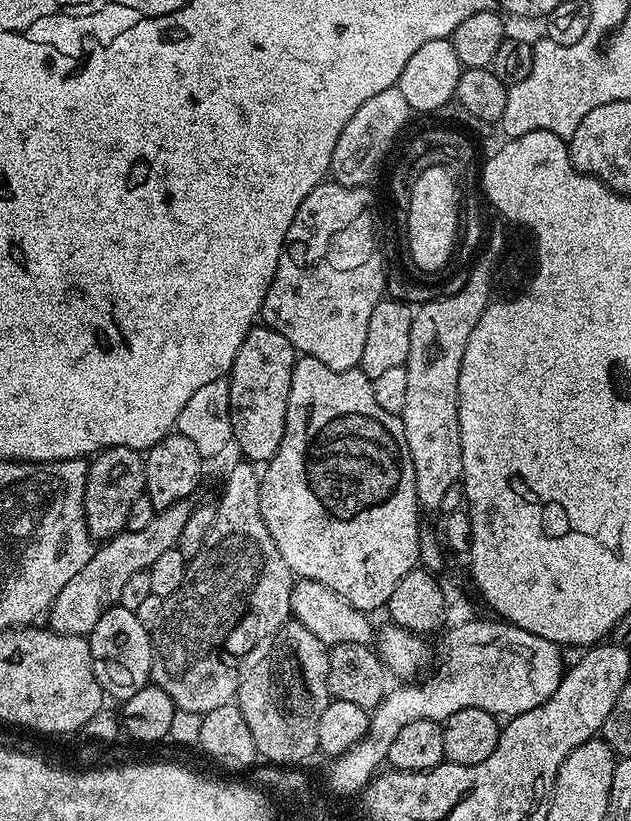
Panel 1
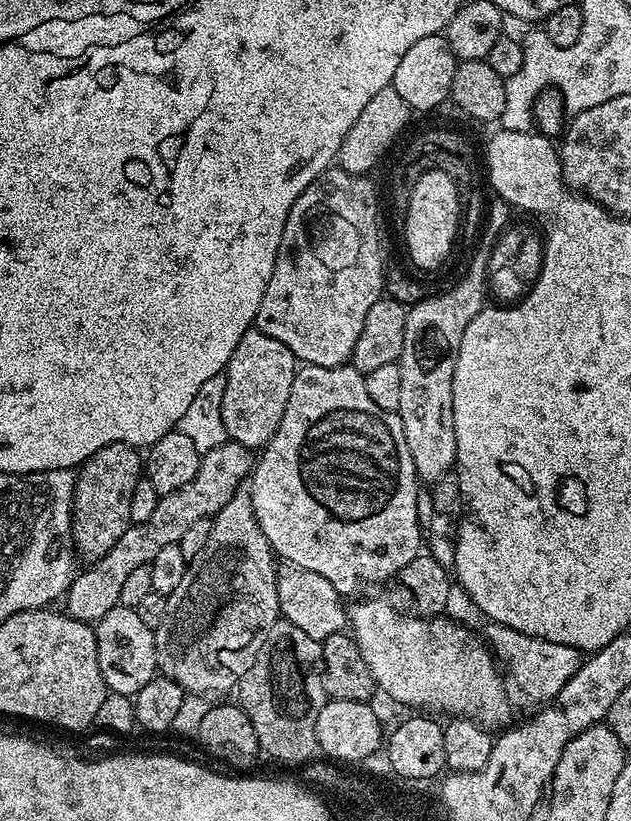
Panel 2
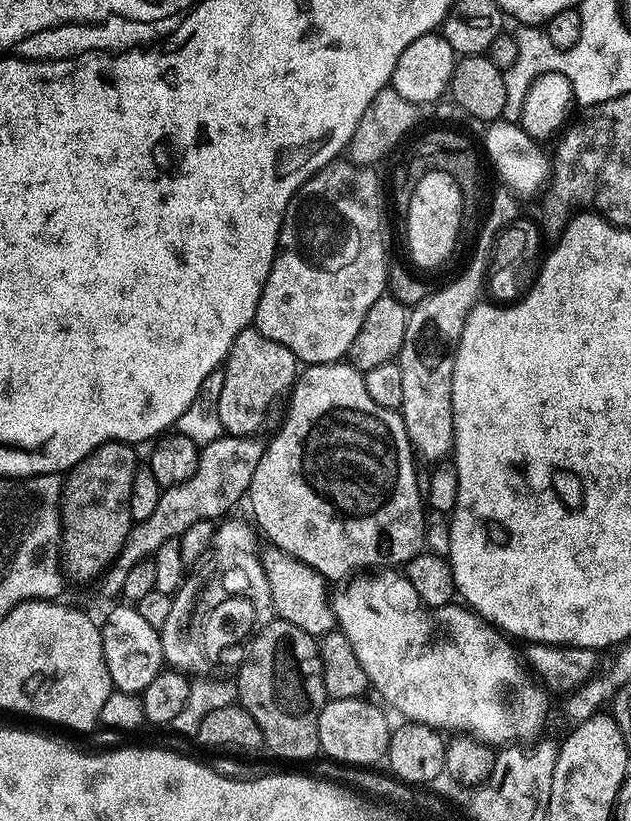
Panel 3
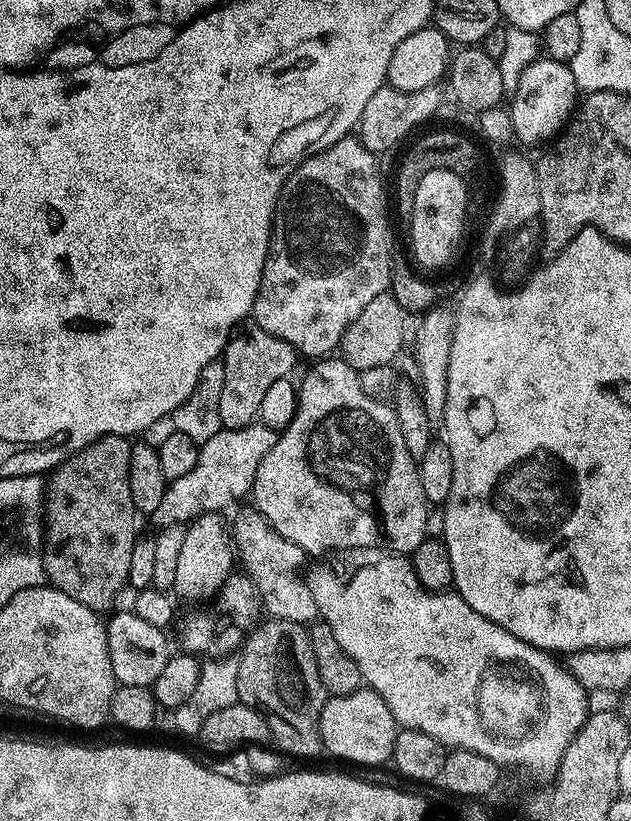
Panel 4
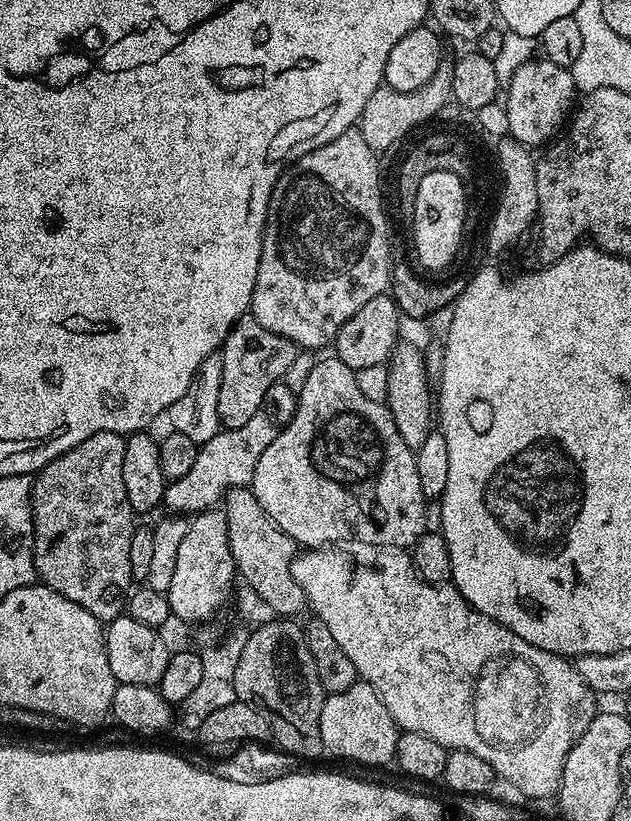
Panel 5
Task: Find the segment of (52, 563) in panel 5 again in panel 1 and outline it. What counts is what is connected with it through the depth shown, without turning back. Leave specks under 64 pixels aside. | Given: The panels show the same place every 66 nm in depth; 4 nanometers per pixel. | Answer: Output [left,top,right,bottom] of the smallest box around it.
[84,444,145,541]

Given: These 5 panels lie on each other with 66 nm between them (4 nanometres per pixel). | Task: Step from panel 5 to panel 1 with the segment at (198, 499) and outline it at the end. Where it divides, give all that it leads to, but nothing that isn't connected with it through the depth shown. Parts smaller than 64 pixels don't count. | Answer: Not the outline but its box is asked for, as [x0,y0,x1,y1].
[46,499,193,637]

